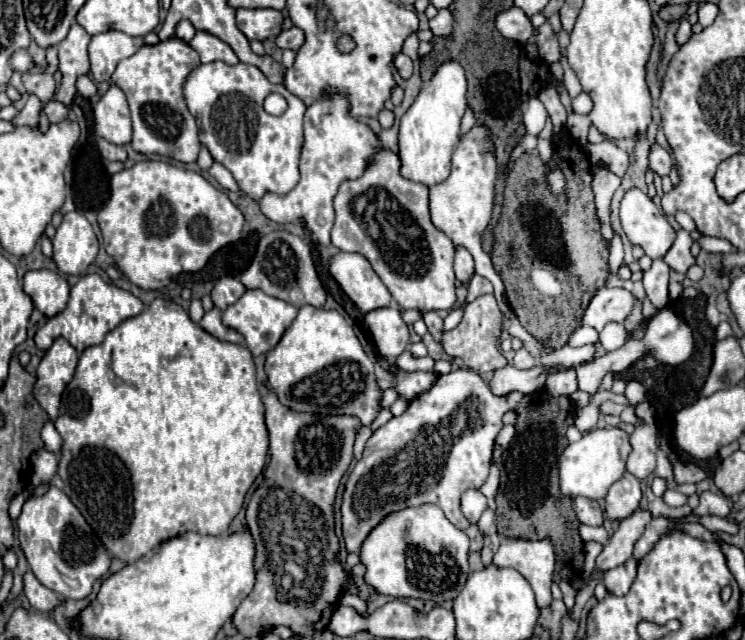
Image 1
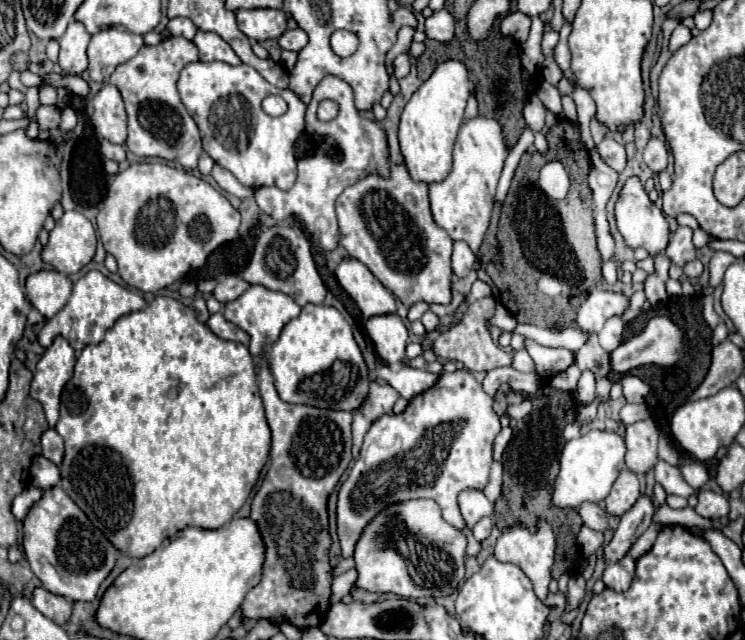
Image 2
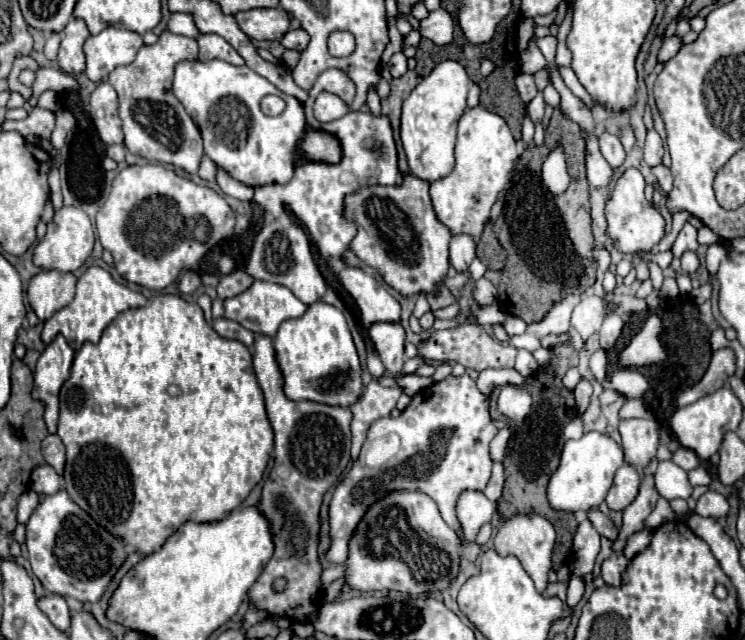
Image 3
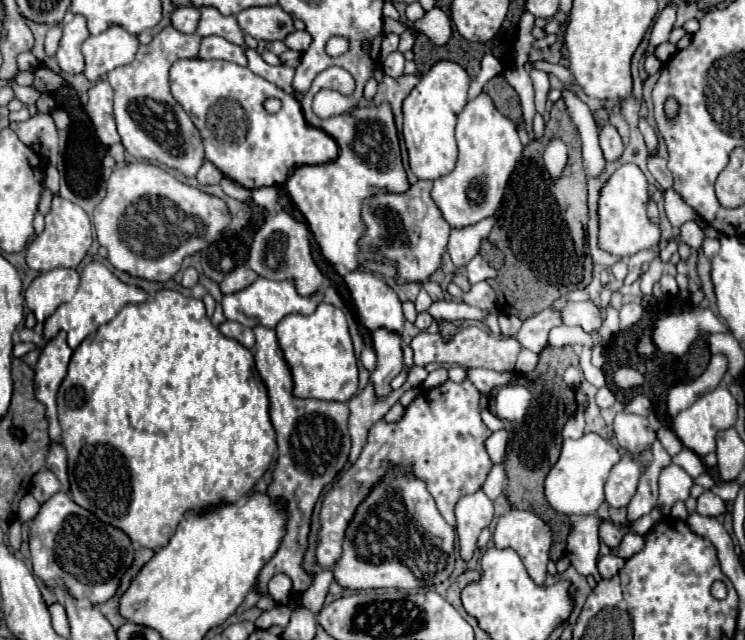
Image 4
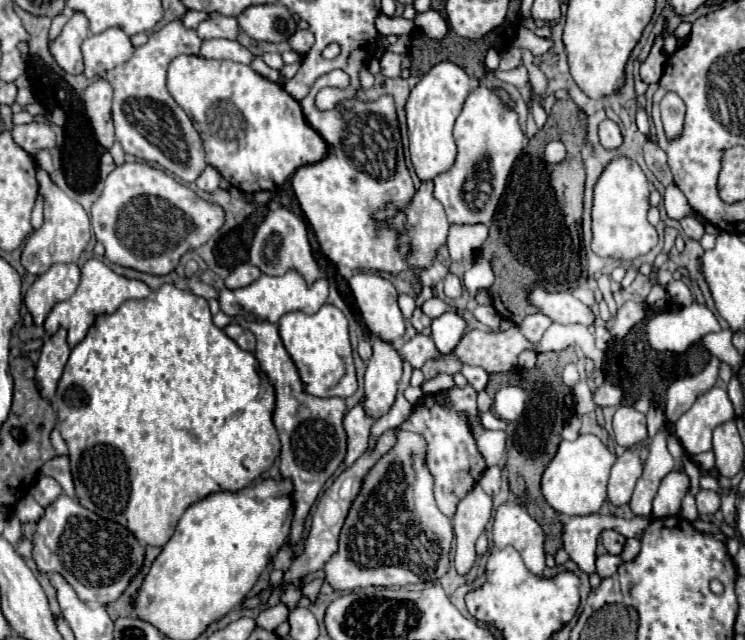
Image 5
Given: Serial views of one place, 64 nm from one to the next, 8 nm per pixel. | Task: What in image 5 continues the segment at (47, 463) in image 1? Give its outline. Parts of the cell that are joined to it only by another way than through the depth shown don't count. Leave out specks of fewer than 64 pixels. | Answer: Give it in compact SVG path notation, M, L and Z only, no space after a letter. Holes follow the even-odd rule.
M38 476L36 482L34 482L34 488L30 490L30 494L34 496L34 500L46 508L50 506L60 494L62 494L62 488L60 484L54 480L54 478L48 478L48 476Z

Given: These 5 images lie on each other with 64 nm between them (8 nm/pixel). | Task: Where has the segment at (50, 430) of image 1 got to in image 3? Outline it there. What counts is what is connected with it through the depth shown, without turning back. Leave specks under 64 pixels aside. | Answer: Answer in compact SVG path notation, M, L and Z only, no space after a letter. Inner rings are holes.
M50 434L50 436L44 438L44 442L42 442L42 454L44 454L46 464L50 464L62 476L66 456L64 456L64 444L62 444L62 440L56 434Z

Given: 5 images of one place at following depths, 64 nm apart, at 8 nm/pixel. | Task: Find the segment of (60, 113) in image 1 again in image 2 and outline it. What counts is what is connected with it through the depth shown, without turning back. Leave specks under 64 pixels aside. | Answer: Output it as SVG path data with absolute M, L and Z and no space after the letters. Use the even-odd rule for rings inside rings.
M40 106L32 118L34 122L38 122L40 130L52 130L58 126L60 122L60 110L52 108L52 106Z

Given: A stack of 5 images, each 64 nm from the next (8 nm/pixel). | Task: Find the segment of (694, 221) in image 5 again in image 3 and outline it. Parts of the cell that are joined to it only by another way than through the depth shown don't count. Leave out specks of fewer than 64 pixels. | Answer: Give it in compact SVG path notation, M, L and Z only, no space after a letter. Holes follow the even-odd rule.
M688 222L688 224L684 224L684 228L680 230L680 234L678 234L678 238L676 238L676 242L672 244L672 252L674 252L674 256L682 256L686 250L696 250L700 244L698 244L698 240L696 240L696 236L698 236L698 230Z

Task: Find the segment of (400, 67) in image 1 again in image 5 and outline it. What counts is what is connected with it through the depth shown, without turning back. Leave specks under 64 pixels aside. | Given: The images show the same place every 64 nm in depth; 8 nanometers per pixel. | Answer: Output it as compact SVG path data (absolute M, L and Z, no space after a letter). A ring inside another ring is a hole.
M384 52L380 58L380 72L388 78L398 78L400 76L400 54L394 52Z

